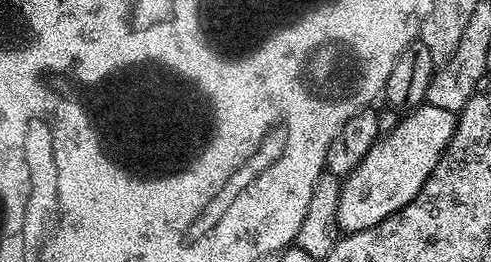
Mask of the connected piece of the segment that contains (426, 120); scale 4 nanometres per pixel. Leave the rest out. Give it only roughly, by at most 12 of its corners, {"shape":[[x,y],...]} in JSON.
{"shape":[[405,112],[341,184],[337,226],[366,231],[422,191],[457,114]]}

